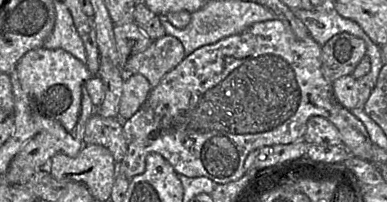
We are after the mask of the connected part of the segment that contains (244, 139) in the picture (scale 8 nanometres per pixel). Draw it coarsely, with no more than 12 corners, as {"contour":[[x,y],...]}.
{"contour":[[279,19],[199,47],[122,120],[117,173],[244,176],[330,121],[370,162],[321,46]]}

